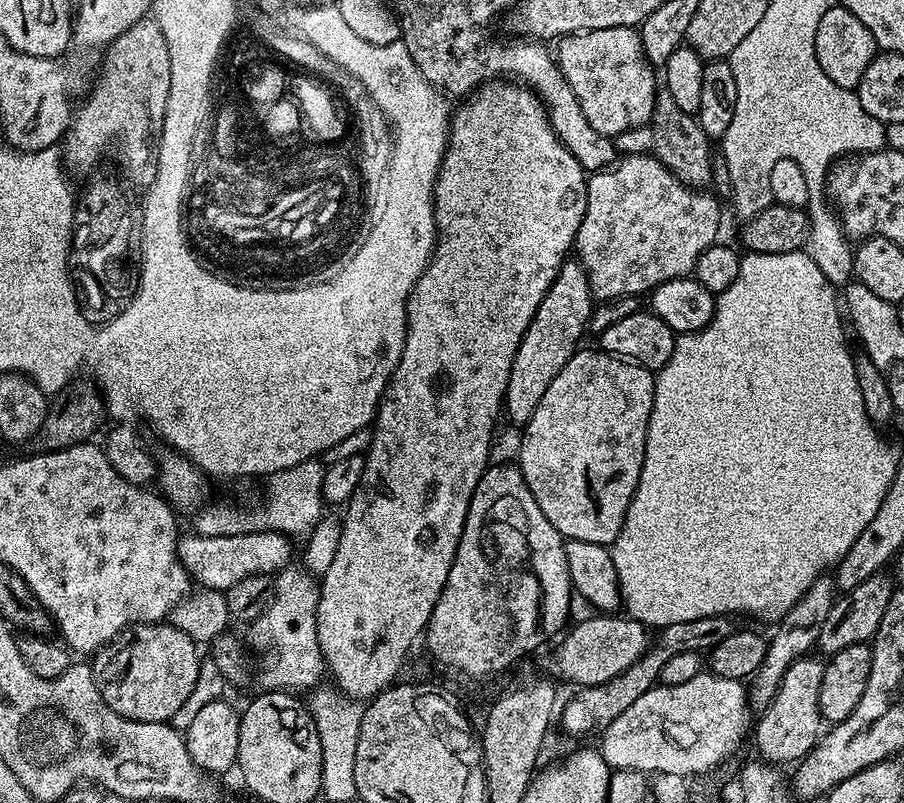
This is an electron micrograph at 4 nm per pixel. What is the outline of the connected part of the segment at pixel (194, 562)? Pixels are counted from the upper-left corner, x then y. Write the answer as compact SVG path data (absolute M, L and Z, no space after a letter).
M248 531L240 534L232 534L222 537L202 537L193 534L181 535L176 542L176 559L179 560L193 581L196 580L201 589L227 593L229 588L238 586L251 576L271 576L275 577L277 573L283 571L293 563L292 558L293 541L285 535L280 535L274 531Z

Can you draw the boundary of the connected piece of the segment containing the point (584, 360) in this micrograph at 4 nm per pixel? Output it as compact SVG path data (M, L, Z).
M593 347L594 349L586 348L576 351L570 358L570 362L566 362L566 366L562 366L558 378L554 378L554 382L550 382L550 387L546 390L542 402L538 402L538 410L534 410L530 422L523 425L524 437L520 440L518 467L524 475L526 486L530 486L530 494L534 494L534 502L538 502L538 510L542 510L542 514L546 514L546 518L550 518L550 526L554 526L554 530L558 530L561 536L569 540L598 542L610 546L616 541L622 530L626 510L630 506L632 495L642 474L644 455L646 454L646 434L648 433L648 423L652 413L656 381L653 373L640 364L633 364L631 360L621 360L620 357L612 356L606 351L597 350L595 347Z

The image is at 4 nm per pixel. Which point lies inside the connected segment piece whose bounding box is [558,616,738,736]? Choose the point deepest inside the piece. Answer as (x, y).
(593, 709)

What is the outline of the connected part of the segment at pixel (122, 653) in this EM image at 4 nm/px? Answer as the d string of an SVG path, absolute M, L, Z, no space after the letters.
M169 622L136 624L118 633L91 657L92 677L98 686L98 694L102 694L102 702L106 702L114 714L127 720L166 724L173 719L171 716L183 710L200 680L200 656L196 650L198 644Z

